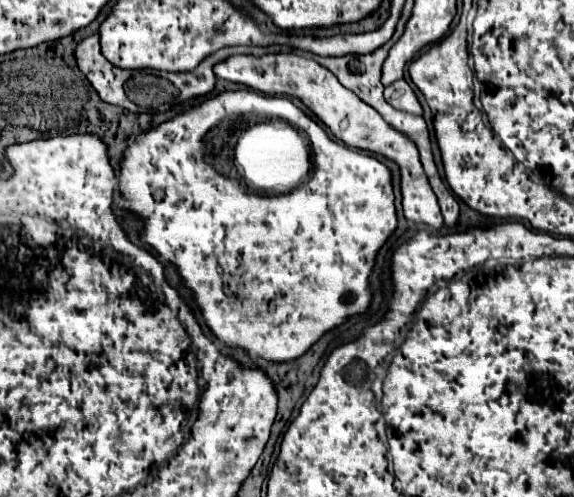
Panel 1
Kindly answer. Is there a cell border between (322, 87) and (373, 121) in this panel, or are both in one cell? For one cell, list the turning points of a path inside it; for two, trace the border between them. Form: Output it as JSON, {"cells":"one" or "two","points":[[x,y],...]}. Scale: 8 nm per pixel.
{"cells":"one","points":[[326,102]]}

